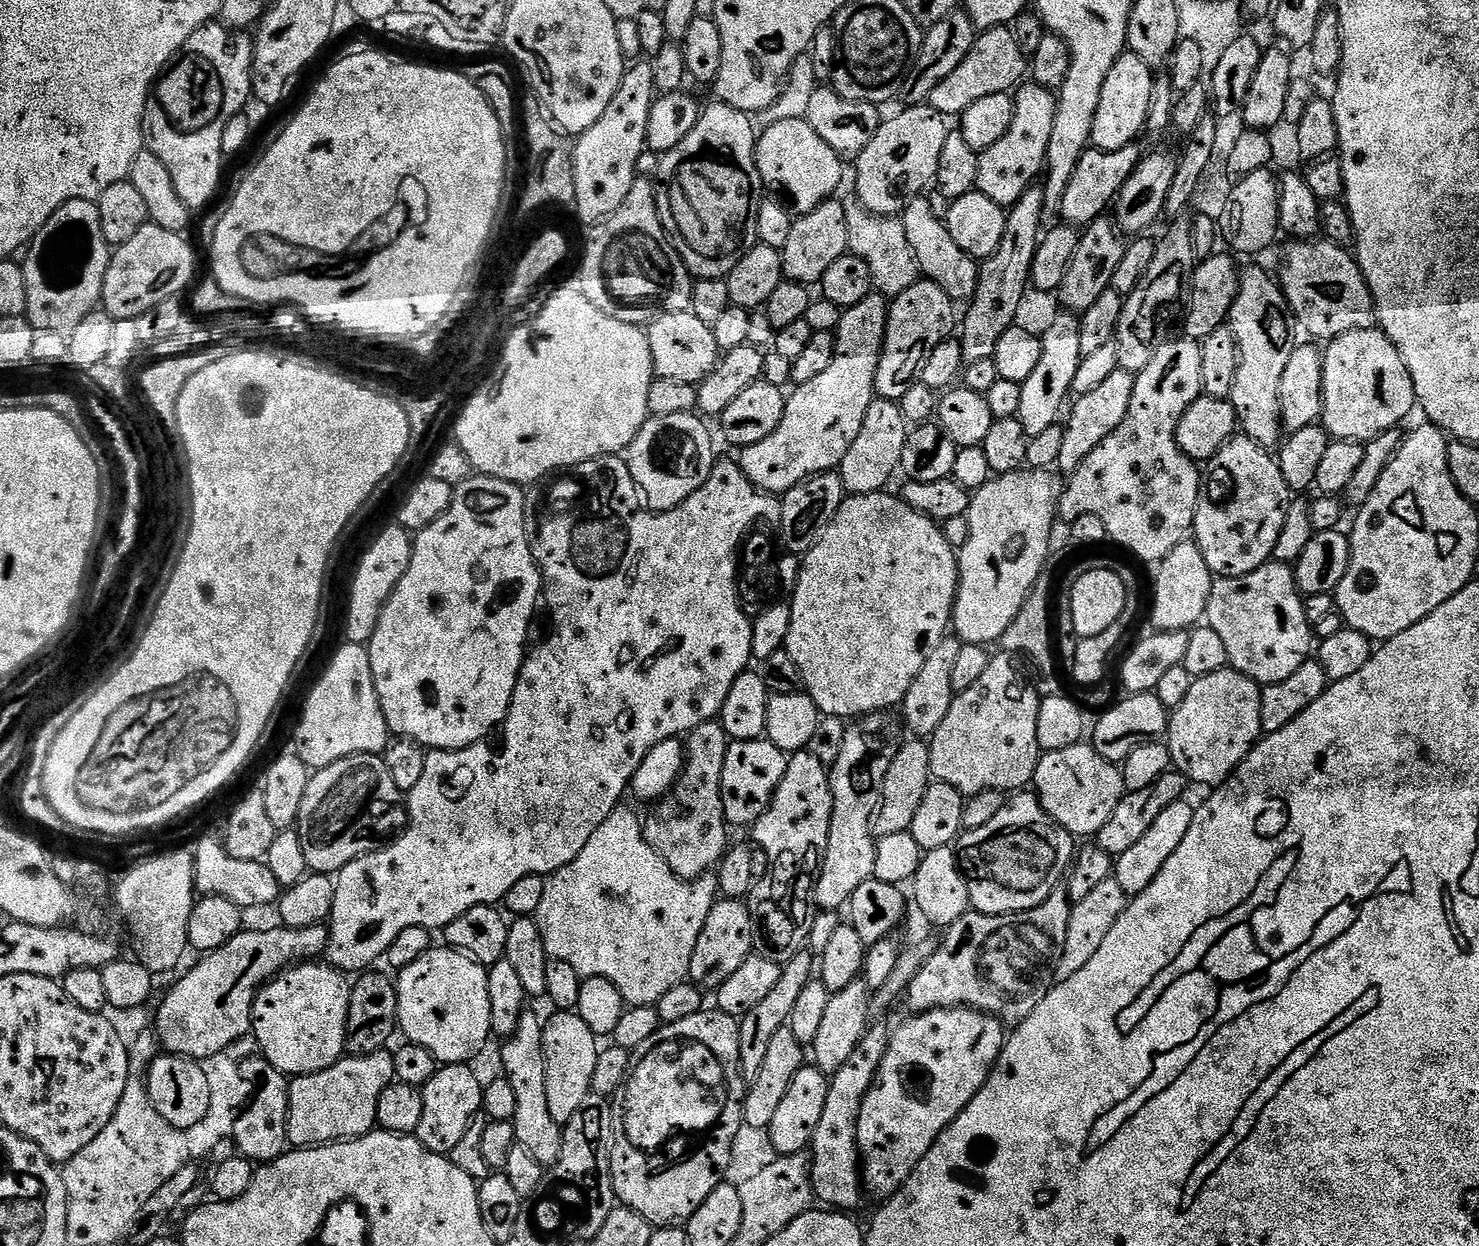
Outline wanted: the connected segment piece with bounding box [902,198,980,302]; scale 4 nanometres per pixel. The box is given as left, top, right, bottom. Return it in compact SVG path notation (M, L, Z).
M926 198L911 200L902 213L902 223L906 230L907 241L914 250L914 258L917 259L919 275L925 280L932 280L954 302L971 301L976 293L978 278L980 277L980 264L970 254L966 254L950 238L950 230L942 219L941 213L935 212Z

